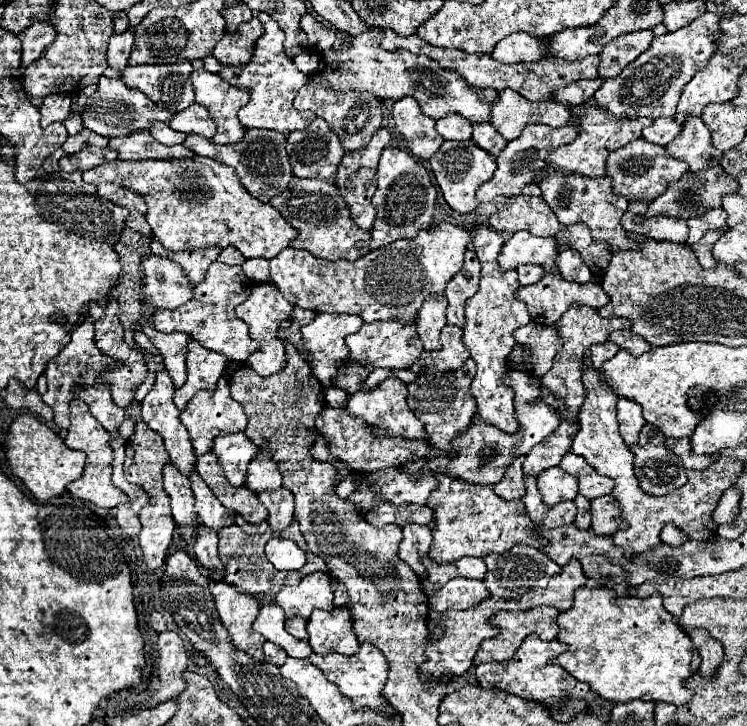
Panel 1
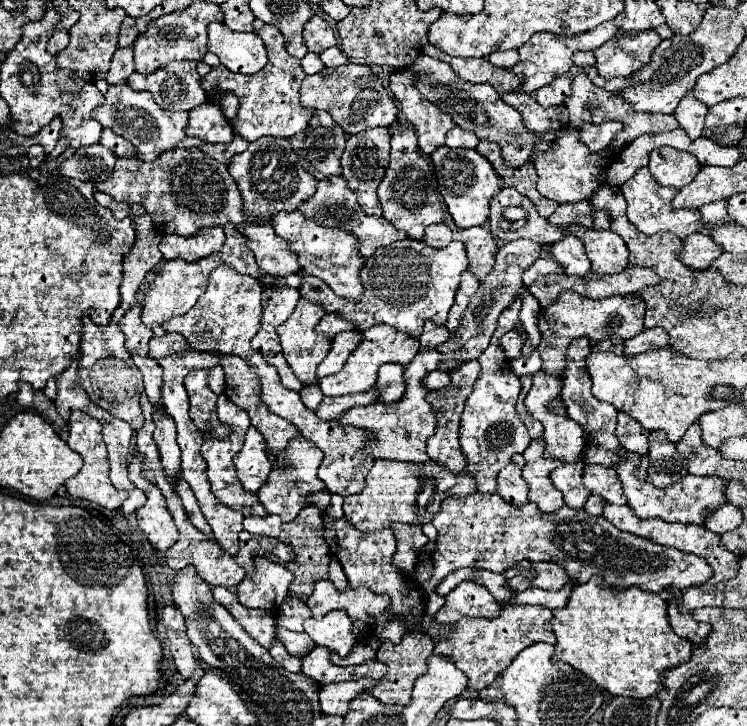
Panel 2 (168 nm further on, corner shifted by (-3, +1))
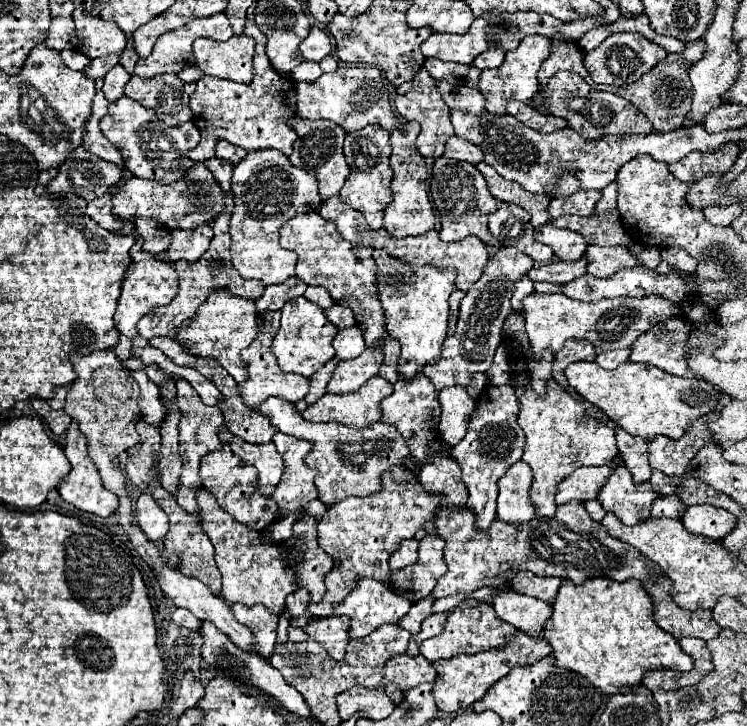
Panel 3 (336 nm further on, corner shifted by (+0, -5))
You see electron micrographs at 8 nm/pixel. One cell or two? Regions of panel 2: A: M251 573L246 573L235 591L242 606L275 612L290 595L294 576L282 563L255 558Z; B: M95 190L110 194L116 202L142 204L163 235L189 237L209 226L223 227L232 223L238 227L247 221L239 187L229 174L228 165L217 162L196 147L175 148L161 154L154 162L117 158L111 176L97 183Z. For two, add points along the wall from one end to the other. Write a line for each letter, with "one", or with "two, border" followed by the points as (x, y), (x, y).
A: one
B: one

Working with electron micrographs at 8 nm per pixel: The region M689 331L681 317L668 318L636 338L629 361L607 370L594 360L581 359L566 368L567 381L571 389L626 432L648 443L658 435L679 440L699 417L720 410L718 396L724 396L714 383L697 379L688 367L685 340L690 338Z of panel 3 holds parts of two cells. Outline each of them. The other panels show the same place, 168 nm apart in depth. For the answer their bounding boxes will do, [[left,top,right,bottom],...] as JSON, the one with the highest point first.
[[629,317,695,377],[565,359,724,443]]

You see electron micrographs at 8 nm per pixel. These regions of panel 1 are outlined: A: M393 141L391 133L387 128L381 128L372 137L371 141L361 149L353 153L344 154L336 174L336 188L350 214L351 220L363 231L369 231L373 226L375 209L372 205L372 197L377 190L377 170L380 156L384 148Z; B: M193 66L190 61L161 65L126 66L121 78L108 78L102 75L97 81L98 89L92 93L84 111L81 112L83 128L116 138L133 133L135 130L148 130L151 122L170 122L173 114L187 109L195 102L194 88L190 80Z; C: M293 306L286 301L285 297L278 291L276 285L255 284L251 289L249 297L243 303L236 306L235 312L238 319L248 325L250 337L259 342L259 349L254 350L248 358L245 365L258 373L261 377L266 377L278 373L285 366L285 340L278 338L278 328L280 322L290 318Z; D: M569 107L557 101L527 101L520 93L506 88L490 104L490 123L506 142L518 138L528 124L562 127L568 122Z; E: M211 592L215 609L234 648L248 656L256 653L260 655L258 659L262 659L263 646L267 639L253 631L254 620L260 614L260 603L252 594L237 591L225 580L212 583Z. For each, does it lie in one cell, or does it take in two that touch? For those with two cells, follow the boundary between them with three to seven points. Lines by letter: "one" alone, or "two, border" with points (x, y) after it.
A: one
B: two, border (121, 77), (128, 86), (138, 88), (155, 104), (173, 113)
C: one
D: one
E: one

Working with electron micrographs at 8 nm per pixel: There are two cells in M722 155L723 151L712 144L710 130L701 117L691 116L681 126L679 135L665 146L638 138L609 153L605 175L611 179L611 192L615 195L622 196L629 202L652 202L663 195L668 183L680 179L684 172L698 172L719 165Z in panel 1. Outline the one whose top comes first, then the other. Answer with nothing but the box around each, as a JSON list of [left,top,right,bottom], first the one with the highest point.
[[664,116,723,172],[605,138,688,202]]

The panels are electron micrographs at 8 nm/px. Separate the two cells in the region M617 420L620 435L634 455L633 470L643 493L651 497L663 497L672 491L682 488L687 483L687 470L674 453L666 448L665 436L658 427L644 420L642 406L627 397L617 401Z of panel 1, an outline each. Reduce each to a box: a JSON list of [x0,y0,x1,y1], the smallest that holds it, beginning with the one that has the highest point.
[[617,397,647,446],[629,422,687,497]]

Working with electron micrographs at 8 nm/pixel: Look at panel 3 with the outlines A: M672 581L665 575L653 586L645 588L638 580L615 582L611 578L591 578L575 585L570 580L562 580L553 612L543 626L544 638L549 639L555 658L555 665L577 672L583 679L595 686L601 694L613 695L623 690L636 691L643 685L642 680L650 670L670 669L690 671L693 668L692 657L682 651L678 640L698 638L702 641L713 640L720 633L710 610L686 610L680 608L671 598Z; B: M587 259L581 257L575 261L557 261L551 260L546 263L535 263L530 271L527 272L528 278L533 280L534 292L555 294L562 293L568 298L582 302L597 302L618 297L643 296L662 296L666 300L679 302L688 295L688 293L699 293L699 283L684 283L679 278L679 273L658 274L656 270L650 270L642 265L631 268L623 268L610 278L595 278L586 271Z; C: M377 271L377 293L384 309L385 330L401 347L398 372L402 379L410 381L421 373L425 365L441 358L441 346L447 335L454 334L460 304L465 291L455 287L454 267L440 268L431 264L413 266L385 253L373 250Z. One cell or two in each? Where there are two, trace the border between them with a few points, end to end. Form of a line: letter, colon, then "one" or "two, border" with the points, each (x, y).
A: two, border (646, 588), (654, 608), (653, 619), (677, 640)
B: two, border (587, 273), (583, 273), (571, 281), (562, 284), (546, 281), (533, 282)
C: two, border (455, 287), (448, 299), (447, 334)

